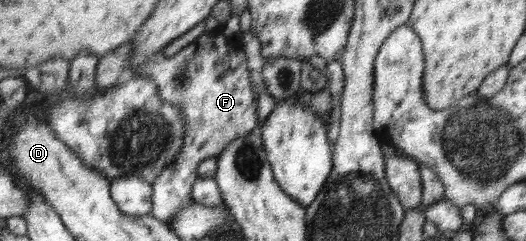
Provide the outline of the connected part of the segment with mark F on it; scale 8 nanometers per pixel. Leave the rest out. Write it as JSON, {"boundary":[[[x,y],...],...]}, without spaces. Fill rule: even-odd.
{"boundary":[[[223,25],[203,32],[192,43],[171,57],[159,51],[139,66],[139,78],[155,83],[159,99],[181,109],[185,121],[185,138],[173,164],[157,176],[152,185],[150,214],[157,220],[170,223],[183,206],[189,206],[192,189],[198,178],[201,161],[218,156],[227,144],[243,137],[258,126],[257,98],[251,90],[247,54],[240,39],[229,40],[223,35]],[[217,59],[217,73],[215,73]]]}

